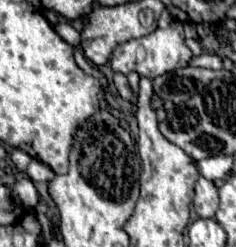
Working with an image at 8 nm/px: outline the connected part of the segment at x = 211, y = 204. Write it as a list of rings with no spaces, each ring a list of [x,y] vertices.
[[[200,177],[196,183],[196,195],[194,195],[194,211],[200,217],[214,217],[218,207],[218,189],[214,183],[204,183]]]

